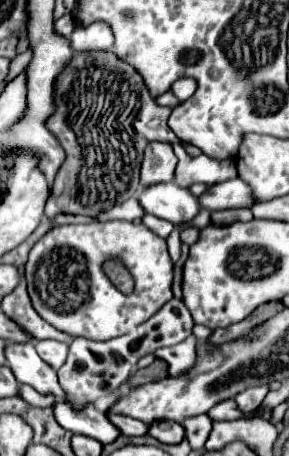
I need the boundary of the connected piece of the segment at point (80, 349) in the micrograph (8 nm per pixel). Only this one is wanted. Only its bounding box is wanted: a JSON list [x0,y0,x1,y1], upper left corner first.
[57,298,193,408]

